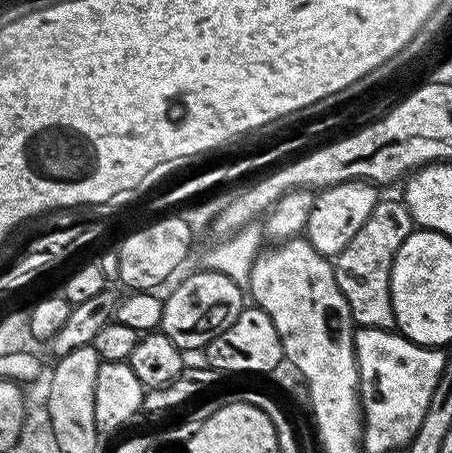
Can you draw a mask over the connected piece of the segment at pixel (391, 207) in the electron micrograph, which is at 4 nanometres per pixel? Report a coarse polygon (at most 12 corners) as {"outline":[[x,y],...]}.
{"outline":[[377,200],[334,259],[365,329],[395,330],[390,279],[414,232],[403,200]]}

